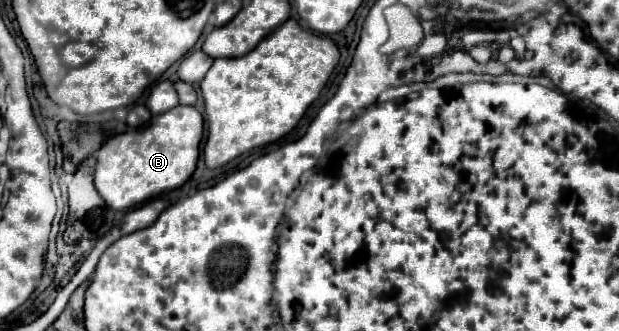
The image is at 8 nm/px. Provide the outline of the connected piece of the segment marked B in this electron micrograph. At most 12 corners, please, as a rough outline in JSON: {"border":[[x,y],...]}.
{"border":[[175,106],[99,148],[115,210],[177,190],[197,168],[203,116]]}

